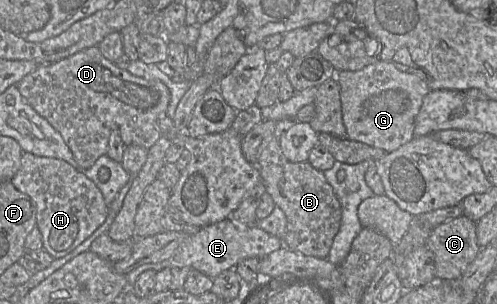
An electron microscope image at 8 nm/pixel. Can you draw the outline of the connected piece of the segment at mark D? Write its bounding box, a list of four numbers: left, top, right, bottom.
[16,46,171,169]

